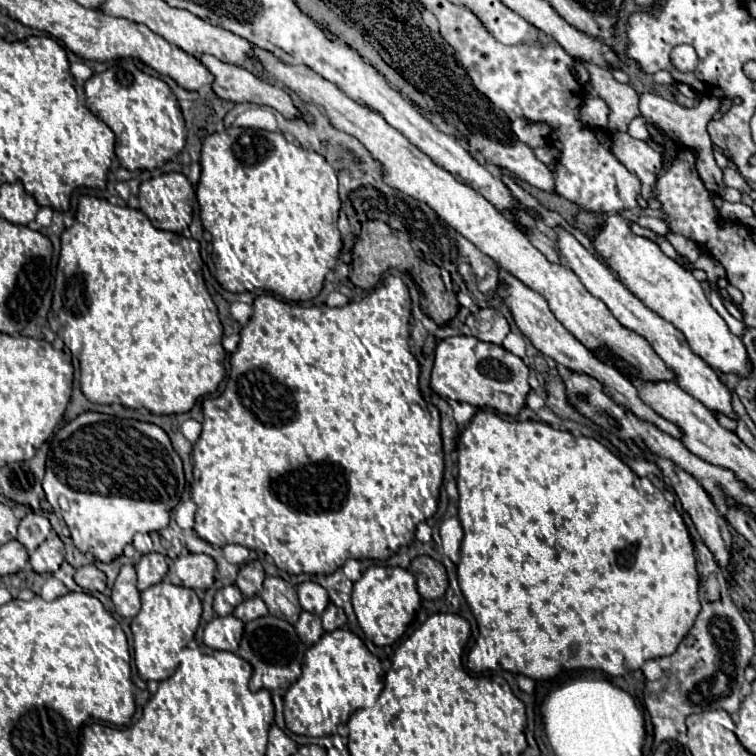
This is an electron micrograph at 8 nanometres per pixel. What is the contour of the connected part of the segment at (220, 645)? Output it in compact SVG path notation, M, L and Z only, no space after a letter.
M233 615L214 617L204 627L204 645L216 651L236 651L244 631L244 623Z

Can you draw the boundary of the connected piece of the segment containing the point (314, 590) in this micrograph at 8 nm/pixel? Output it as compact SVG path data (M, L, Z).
M302 583L298 587L298 599L300 599L300 605L304 611L312 613L312 615L322 615L326 605L330 603L328 599L328 593L324 587L320 587L318 583Z

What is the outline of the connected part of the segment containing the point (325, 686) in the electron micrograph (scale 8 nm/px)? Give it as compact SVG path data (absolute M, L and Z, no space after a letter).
M346 629L324 633L322 639L306 651L302 675L284 695L286 727L296 735L334 735L338 725L344 725L354 711L366 707L368 699L378 699L382 689L380 661L366 649L360 637Z

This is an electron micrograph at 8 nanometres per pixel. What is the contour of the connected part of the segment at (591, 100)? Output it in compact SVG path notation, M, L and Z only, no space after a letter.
M586 97L580 109L580 121L590 129L608 129L608 105L600 97Z

